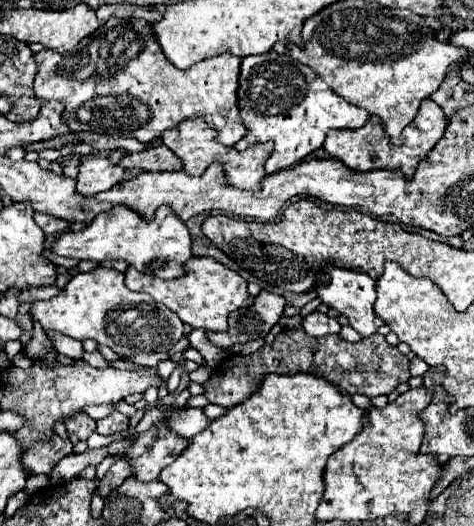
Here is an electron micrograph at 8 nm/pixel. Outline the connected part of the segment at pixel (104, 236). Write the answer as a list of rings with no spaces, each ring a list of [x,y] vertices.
[[[115,207],[111,213],[103,213],[95,217],[81,231],[63,233],[51,249],[55,255],[73,257],[77,261],[113,261],[121,259],[141,273],[155,275],[161,279],[177,279],[181,277],[183,263],[191,257],[191,237],[183,221],[179,221],[171,209],[163,207],[155,213],[151,221],[143,221],[137,213],[131,213],[127,207]]]

